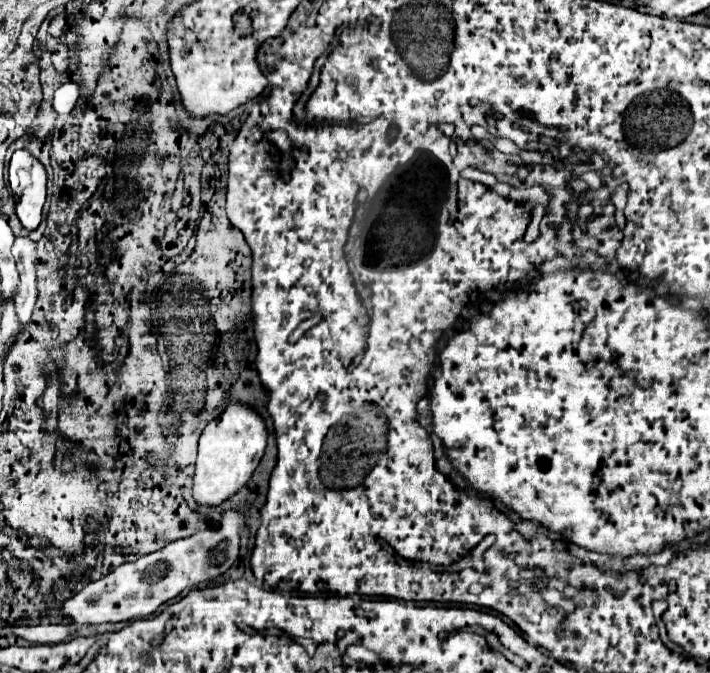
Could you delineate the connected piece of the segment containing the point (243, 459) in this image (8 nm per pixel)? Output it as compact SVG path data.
M231 404L223 414L211 420L199 438L199 456L193 476L193 498L199 506L219 506L233 498L253 476L267 444L263 418L249 406Z

